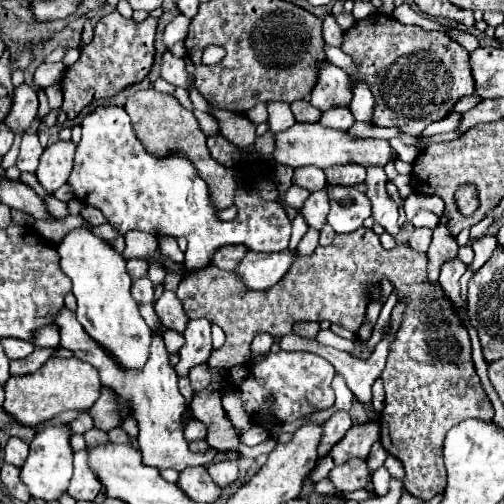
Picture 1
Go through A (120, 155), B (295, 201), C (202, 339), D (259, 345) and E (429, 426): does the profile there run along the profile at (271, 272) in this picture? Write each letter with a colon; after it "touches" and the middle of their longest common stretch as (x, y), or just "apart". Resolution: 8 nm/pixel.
A: touches (266, 252)
B: apart
C: apart
D: apart
E: touches (264, 289)

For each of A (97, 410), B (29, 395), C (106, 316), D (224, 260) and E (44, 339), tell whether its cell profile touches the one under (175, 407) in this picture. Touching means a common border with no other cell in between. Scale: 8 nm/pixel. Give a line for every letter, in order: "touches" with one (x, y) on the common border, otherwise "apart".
A: touches (108, 388)
B: touches (93, 367)
C: touches (107, 351)
D: apart
E: touches (59, 332)

